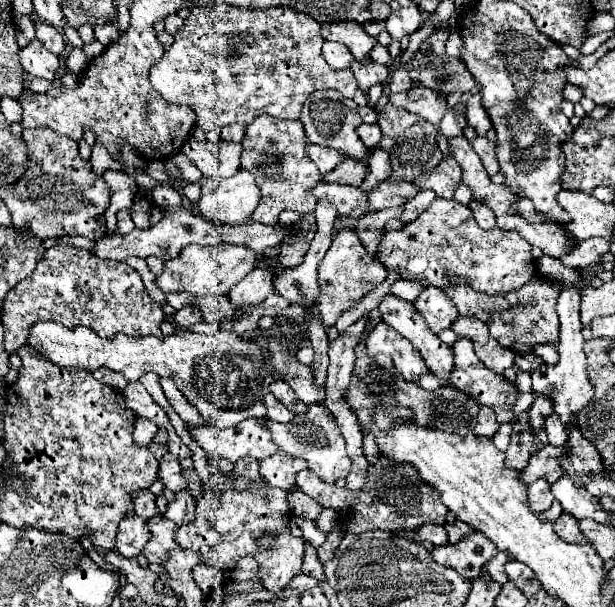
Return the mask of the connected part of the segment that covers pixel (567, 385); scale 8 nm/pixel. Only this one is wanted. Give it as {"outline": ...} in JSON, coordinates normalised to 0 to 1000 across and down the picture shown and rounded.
{"outline":[[[911,476],[907,502],[904,502],[907,522],[911,522],[911,595],[898,605],[878,601],[875,608],[862,611],[868,647],[888,651],[901,661],[901,677],[907,680],[914,700],[920,707],[930,703],[930,690],[943,684],[943,677],[963,661],[963,631],[956,624],[953,611],[953,585],[946,578],[950,555],[946,555],[946,532],[943,532],[943,486],[937,476]]]}

